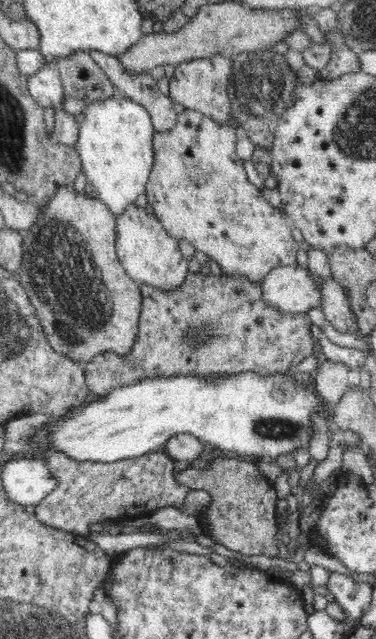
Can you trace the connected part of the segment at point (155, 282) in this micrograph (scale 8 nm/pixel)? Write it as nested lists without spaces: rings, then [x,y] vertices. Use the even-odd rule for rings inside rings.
[[[132,204],[123,213],[116,215],[115,221],[117,257],[132,281],[162,290],[174,290],[182,286],[186,272],[189,272],[188,261],[178,247],[179,240],[166,233],[167,230],[154,213],[150,214],[145,208],[137,208]]]

